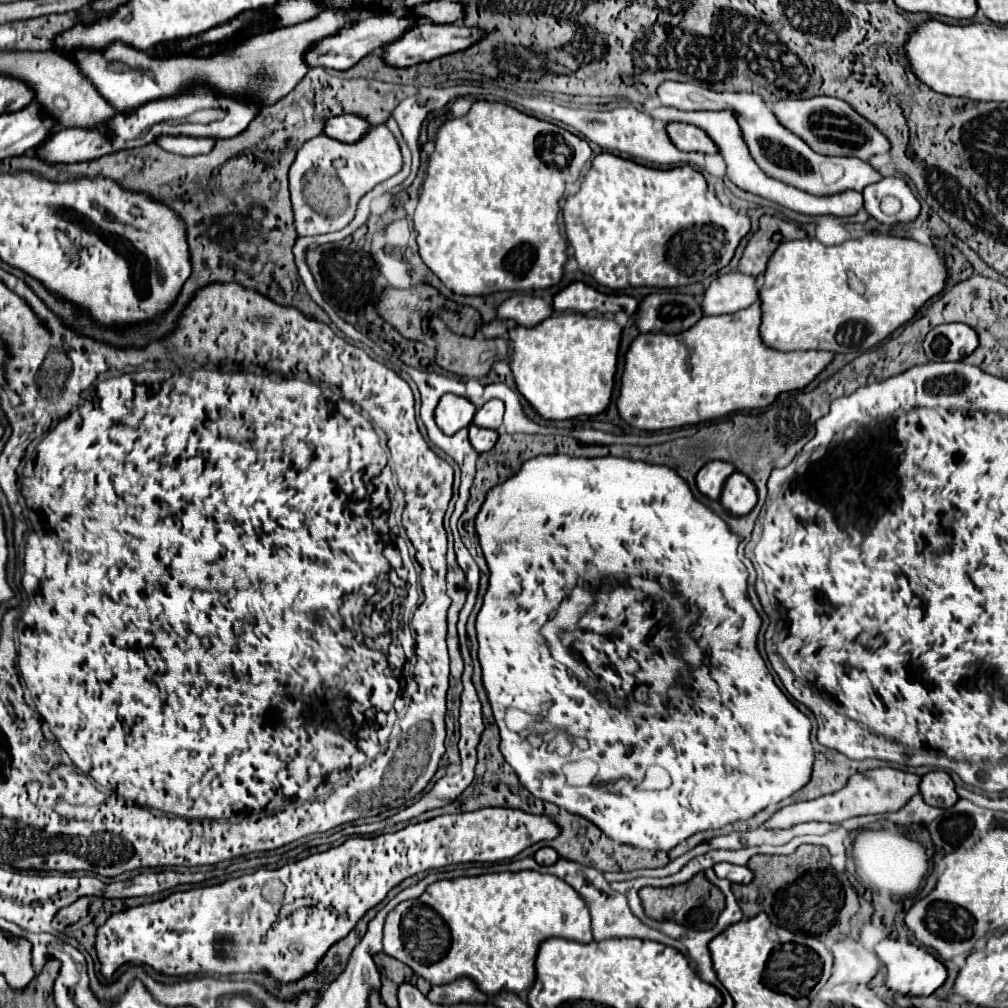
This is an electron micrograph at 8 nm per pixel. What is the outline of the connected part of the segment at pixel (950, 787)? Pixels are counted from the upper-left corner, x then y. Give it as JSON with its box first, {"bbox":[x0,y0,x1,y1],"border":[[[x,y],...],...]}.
{"bbox":[920,770,958,808],"border":[[[944,770],[928,772],[926,776],[922,776],[920,792],[922,792],[924,800],[926,800],[930,806],[952,808],[952,806],[958,802],[958,794],[956,794],[954,780],[952,780],[950,774],[944,772]]]}

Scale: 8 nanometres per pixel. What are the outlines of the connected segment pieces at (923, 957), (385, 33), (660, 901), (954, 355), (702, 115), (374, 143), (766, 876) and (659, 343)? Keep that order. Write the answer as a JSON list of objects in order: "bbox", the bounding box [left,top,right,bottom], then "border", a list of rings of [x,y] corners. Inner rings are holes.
[{"bbox":[876,940,947,996],"border":[[[882,940],[876,944],[876,954],[886,966],[886,986],[894,992],[910,996],[928,996],[938,986],[942,986],[942,982],[947,978],[947,969],[940,960],[936,960],[924,948],[914,946],[906,940]]]},{"bbox":[306,12,416,70],"border":[[[400,12],[362,18],[362,22],[354,22],[354,26],[342,28],[338,34],[334,34],[334,38],[322,38],[322,42],[318,42],[318,46],[314,46],[314,50],[310,50],[310,54],[306,54],[306,62],[310,62],[310,68],[324,66],[324,68],[334,68],[334,70],[346,70],[346,68],[354,66],[360,58],[370,54],[372,50],[382,48],[384,44],[396,40],[410,26],[414,26],[414,22],[416,22],[416,18],[406,18]]]},{"bbox":[640,872,724,930],"border":[[[702,872],[692,876],[688,882],[678,884],[678,886],[668,886],[668,888],[642,888],[640,892],[642,906],[646,910],[648,918],[654,920],[674,920],[686,928],[692,930],[708,930],[716,924],[720,910],[724,908],[724,894],[712,886]]]},{"bbox":[924,324,978,362],"border":[[[940,324],[924,340],[924,352],[934,362],[956,362],[972,354],[978,346],[976,332],[966,324]]]},{"bbox":[650,106,862,216],"border":[[[660,106],[660,108],[654,108],[650,112],[652,118],[656,120],[662,120],[662,122],[688,122],[688,124],[694,124],[698,128],[702,128],[706,134],[710,134],[712,142],[718,146],[718,152],[722,154],[724,158],[724,164],[726,164],[726,176],[742,190],[750,192],[750,194],[756,194],[756,196],[762,196],[766,200],[772,200],[788,210],[794,210],[794,212],[800,212],[800,214],[806,214],[806,216],[824,216],[824,214],[832,214],[832,216],[854,216],[860,208],[862,208],[862,194],[860,192],[854,192],[854,190],[848,190],[848,192],[842,192],[842,194],[834,194],[834,196],[812,196],[808,192],[802,192],[798,188],[792,188],[784,182],[778,182],[774,178],[768,178],[762,170],[758,170],[758,164],[752,160],[744,140],[742,140],[742,134],[740,134],[740,126],[734,118],[732,112],[728,110],[720,110],[720,112],[680,112],[680,110],[674,110],[670,106]]]},{"bbox":[288,124,402,232],"border":[[[384,124],[372,126],[370,132],[366,132],[354,144],[342,144],[326,136],[316,136],[298,150],[298,156],[288,172],[294,218],[314,218],[314,230],[318,230],[318,226],[326,226],[326,222],[330,222],[330,232],[340,230],[354,218],[358,200],[376,184],[400,172],[400,168],[402,168],[400,148],[392,132]],[[322,202],[330,202],[330,206],[322,206]],[[338,202],[346,202],[346,210],[330,218],[326,210],[334,210]]]},{"bbox":[732,846,842,934],"border":[[[800,846],[790,856],[752,856],[748,868],[754,872],[750,884],[732,884],[732,892],[738,900],[744,916],[756,916],[766,912],[774,924],[800,932],[818,934],[834,922],[834,906],[842,906],[840,882],[830,866],[830,852],[824,846]]]},{"bbox":[616,302,832,430],"border":[[[760,302],[738,310],[734,314],[704,316],[690,330],[680,334],[638,334],[628,352],[622,372],[620,396],[616,400],[620,416],[638,430],[666,430],[688,424],[706,422],[728,412],[746,408],[766,408],[780,392],[798,390],[810,384],[818,372],[822,372],[832,352],[778,352],[762,344],[758,336]]]}]

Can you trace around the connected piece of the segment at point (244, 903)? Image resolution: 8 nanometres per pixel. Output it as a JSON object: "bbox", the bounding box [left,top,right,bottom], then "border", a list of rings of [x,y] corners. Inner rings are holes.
{"bbox":[96,808,558,980],"border":[[[482,808],[454,816],[438,816],[426,822],[408,824],[406,828],[394,834],[380,834],[374,838],[354,836],[340,846],[334,846],[320,854],[312,854],[294,864],[286,864],[278,870],[258,870],[250,876],[226,880],[224,884],[192,888],[188,892],[174,892],[166,900],[142,904],[110,916],[108,922],[98,930],[96,940],[98,960],[102,964],[100,972],[104,978],[110,978],[118,966],[130,962],[148,964],[168,976],[236,974],[268,970],[276,980],[298,980],[310,974],[310,970],[316,970],[316,964],[326,954],[326,950],[334,942],[342,940],[366,914],[366,910],[382,902],[388,890],[400,884],[404,878],[448,864],[496,862],[512,858],[524,848],[540,840],[552,840],[556,836],[558,826],[554,826],[550,818],[526,814],[522,810],[512,808]],[[274,878],[286,886],[284,898],[280,902],[268,902],[262,896],[264,884]]]}

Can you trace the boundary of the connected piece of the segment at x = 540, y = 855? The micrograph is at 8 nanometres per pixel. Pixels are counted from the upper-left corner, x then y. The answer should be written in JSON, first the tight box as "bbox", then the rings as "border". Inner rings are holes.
{"bbox":[534,846,558,866],"border":[[[544,846],[544,848],[540,848],[540,850],[536,852],[534,858],[536,858],[538,864],[542,864],[542,866],[550,866],[550,864],[554,864],[554,862],[558,860],[558,854],[556,854],[556,850]]]}

